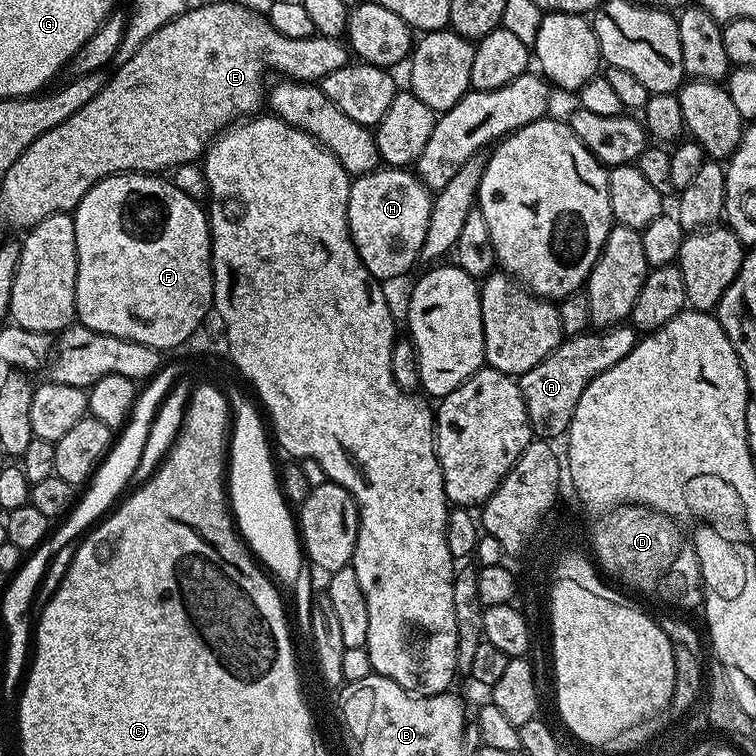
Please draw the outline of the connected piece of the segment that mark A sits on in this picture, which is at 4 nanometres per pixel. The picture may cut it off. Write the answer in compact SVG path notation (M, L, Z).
M616 326L601 332L604 333L594 338L579 337L576 342L578 351L574 348L564 349L564 346L553 349L538 366L518 378L520 390L528 403L529 419L537 433L550 438L565 431L566 434L572 424L570 420L578 404L577 400L589 380L624 359L638 339L636 329L631 326Z

